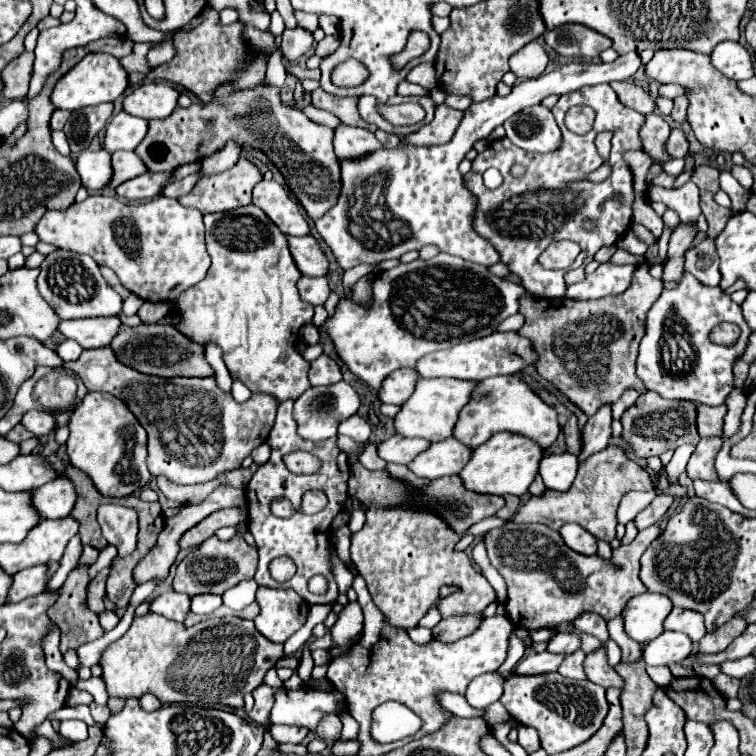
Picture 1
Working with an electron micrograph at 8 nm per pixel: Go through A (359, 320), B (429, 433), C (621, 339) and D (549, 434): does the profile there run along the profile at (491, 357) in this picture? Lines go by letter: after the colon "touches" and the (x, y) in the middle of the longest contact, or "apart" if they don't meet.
A: touches (453, 346)
B: touches (450, 377)
C: touches (531, 345)
D: touches (499, 375)

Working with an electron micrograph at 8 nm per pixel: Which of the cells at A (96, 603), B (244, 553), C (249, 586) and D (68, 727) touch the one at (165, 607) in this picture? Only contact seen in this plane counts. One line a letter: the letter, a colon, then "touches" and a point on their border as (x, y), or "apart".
A: apart
B: touches (181, 592)
C: apart
D: apart

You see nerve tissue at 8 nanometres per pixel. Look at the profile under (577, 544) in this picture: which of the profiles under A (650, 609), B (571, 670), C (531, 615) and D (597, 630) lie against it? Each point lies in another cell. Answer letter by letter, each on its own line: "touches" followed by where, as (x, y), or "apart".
A: apart
B: apart
C: touches (571, 548)
D: apart

